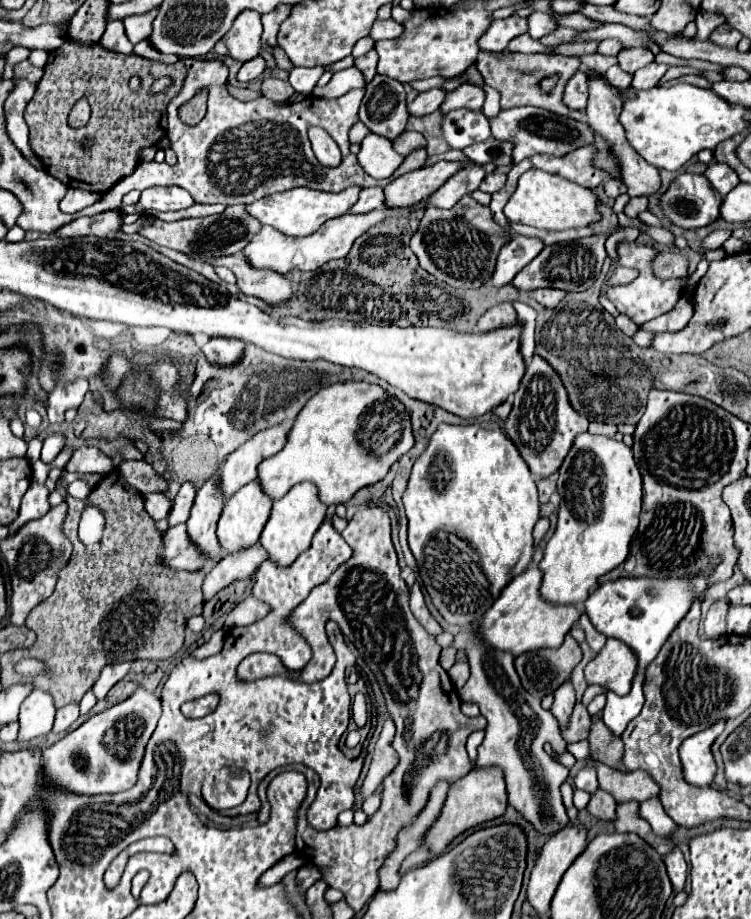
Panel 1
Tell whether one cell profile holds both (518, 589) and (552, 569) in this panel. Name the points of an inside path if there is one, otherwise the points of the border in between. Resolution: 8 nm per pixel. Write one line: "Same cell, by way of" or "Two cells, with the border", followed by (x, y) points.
Two cells, with the border (538, 565), (543, 573), (540, 595), (548, 603), (560, 605), (574, 604), (583, 607)

